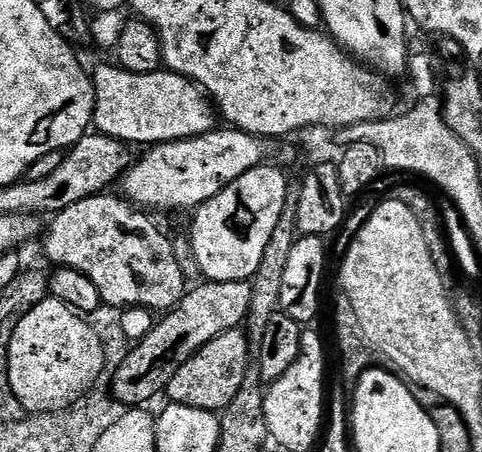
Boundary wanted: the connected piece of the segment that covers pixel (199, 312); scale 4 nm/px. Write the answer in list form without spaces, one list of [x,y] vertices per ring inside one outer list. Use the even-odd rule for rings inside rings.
[[[202,281],[197,287],[186,290],[185,296],[177,302],[176,307],[168,313],[162,314],[154,322],[151,333],[147,333],[147,337],[139,340],[134,346],[137,348],[118,365],[117,384],[111,387],[117,402],[129,409],[149,405],[145,403],[151,402],[160,391],[162,394],[168,388],[171,377],[175,377],[175,373],[179,373],[179,369],[183,369],[183,365],[187,365],[187,361],[191,361],[193,354],[199,349],[203,349],[203,345],[207,345],[207,341],[215,341],[215,337],[219,337],[225,331],[238,330],[248,320],[252,289],[252,282],[249,281],[244,283]]]

